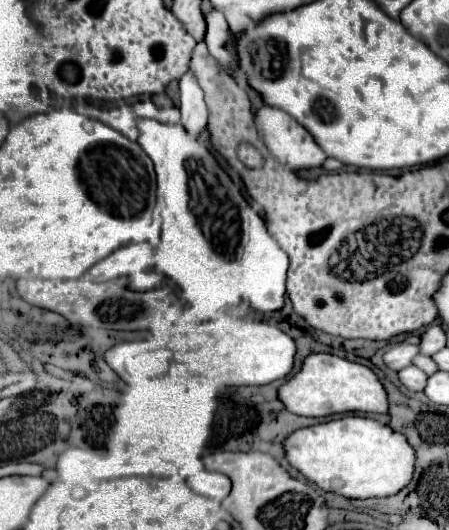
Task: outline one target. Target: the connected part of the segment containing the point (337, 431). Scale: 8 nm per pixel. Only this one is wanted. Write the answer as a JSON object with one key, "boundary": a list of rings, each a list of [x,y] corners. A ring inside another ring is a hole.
{"boundary":[[[342,417],[320,425],[296,429],[284,439],[286,461],[310,483],[348,499],[388,497],[408,485],[414,453],[402,433],[366,417]]]}

